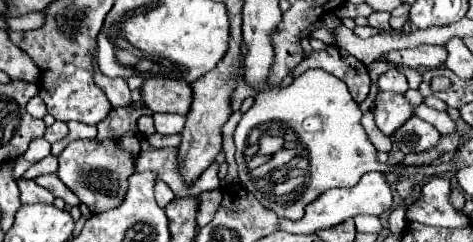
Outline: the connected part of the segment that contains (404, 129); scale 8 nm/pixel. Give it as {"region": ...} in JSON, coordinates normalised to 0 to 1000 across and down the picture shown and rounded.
{"region":[[[865,488],[844,537],[831,554],[831,595],[852,628],[903,628],[924,603],[924,537],[907,504],[890,488]]]}

